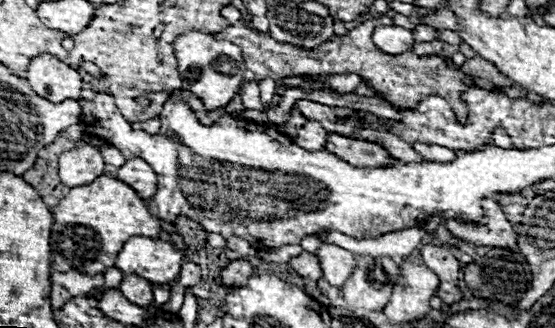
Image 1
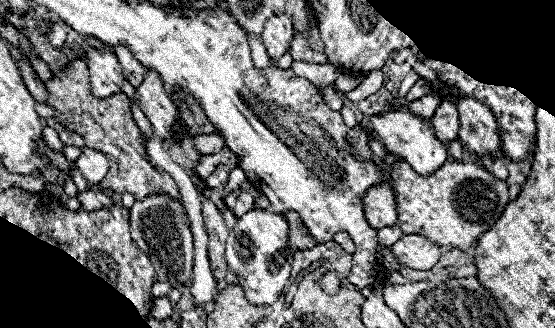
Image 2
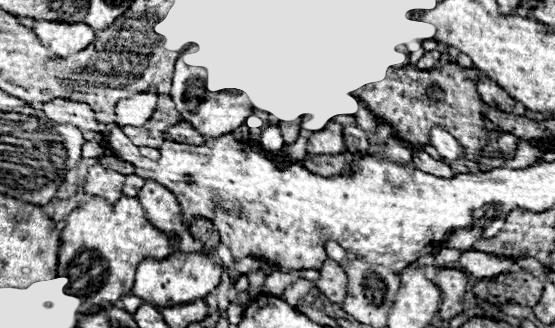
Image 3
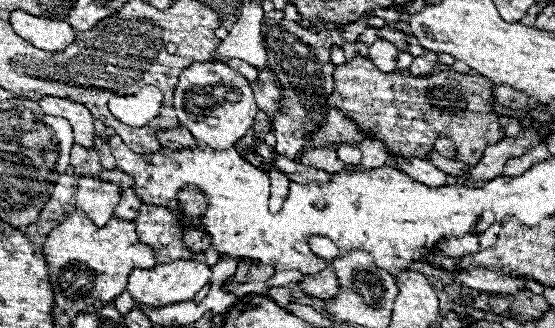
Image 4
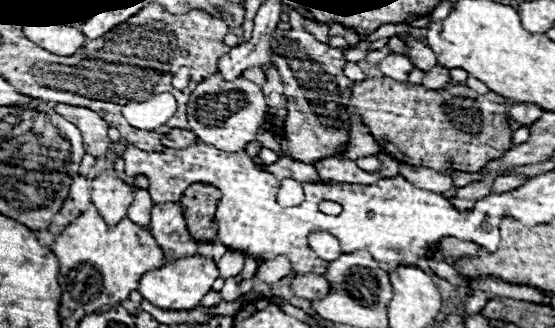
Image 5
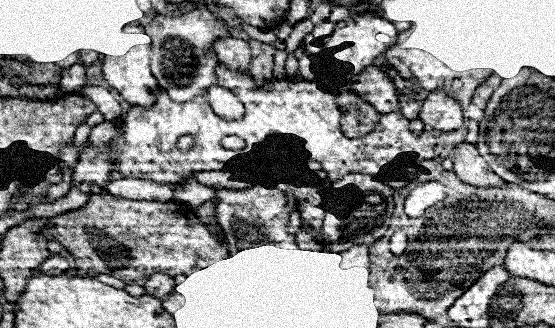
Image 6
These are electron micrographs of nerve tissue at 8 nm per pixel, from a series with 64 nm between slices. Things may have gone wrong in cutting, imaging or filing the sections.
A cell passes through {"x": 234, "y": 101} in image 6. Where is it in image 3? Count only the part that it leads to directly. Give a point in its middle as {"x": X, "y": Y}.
{"x": 334, "y": 250}

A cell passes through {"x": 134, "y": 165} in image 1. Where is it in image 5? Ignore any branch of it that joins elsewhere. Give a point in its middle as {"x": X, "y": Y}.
{"x": 168, "y": 224}

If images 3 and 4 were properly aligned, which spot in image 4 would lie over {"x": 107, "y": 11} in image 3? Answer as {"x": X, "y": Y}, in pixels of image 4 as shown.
{"x": 96, "y": 15}

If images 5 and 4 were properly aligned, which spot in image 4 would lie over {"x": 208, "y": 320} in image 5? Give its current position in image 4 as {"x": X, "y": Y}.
{"x": 199, "y": 315}

